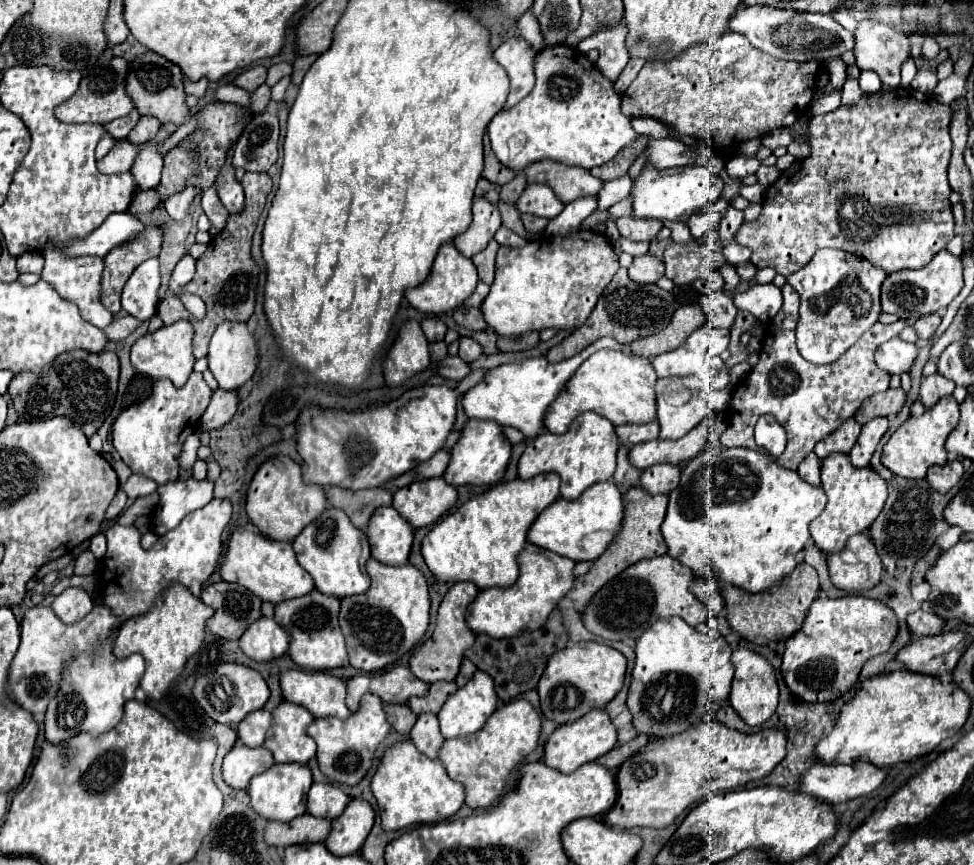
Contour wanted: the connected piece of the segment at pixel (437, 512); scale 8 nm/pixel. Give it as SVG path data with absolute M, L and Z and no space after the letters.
M434 477L434 479L414 481L414 483L398 489L398 491L394 493L394 503L392 503L392 507L394 507L414 529L420 529L420 527L430 527L432 523L436 523L446 511L450 511L450 509L456 505L456 499L458 499L456 487L448 485L442 477Z

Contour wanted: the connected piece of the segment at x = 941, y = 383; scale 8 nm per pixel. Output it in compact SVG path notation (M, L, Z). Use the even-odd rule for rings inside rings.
M934 373L930 377L922 379L920 385L920 399L924 403L926 409L930 409L934 403L938 403L942 397L952 395L952 391L956 389L954 381L948 381L946 377L942 377L940 373Z

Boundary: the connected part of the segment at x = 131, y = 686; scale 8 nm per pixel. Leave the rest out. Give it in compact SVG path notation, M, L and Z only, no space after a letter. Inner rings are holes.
M116 631L100 647L100 651L94 655L76 655L66 667L60 681L60 691L56 693L54 701L50 701L46 711L46 739L50 743L66 743L78 733L90 733L92 737L98 737L114 729L114 725L122 719L124 703L134 699L134 691L140 685L144 658L137 653L125 659L116 659L112 655L114 637Z

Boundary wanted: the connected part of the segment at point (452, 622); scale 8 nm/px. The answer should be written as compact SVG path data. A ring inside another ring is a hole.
M464 581L464 583L456 583L442 599L432 637L410 657L410 671L418 679L422 679L424 683L438 683L438 681L454 681L456 679L460 665L462 665L462 659L464 659L464 651L470 649L470 645L474 645L474 637L476 637L464 621L466 609L476 599L476 595L478 595L478 587L474 583Z

